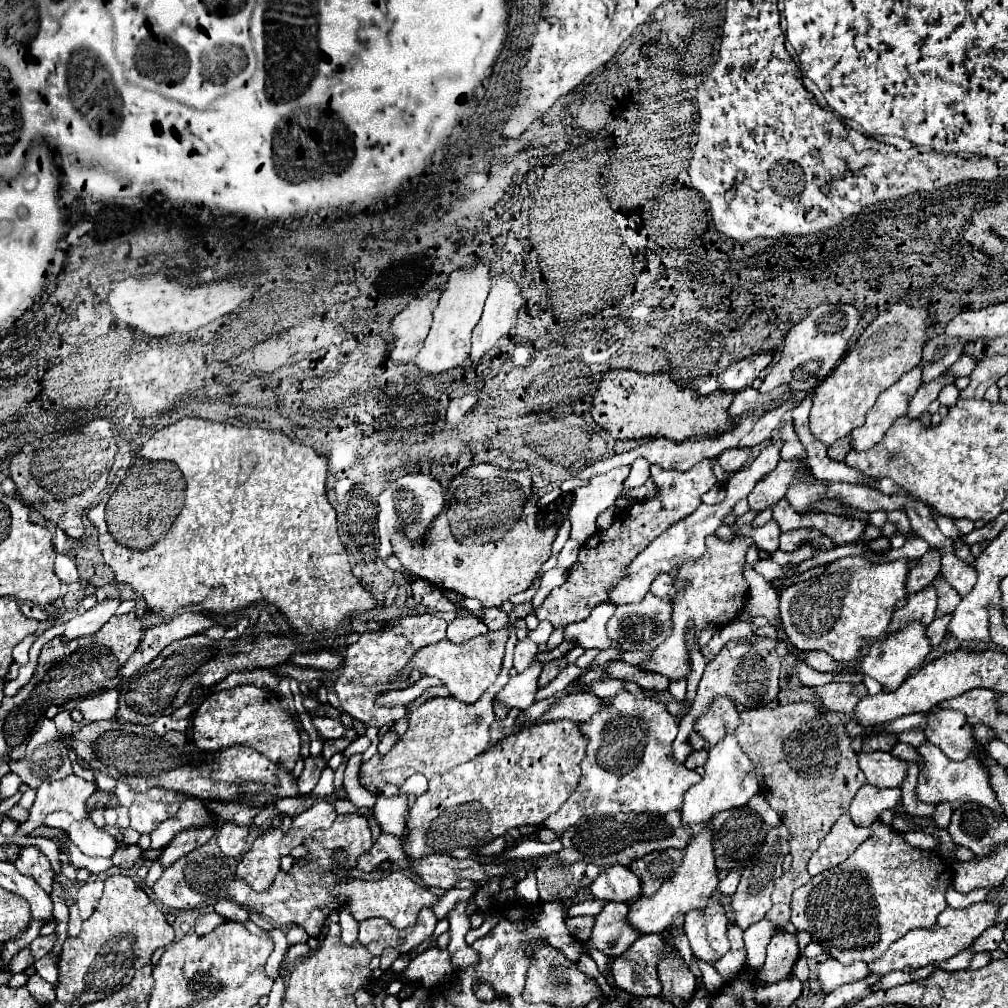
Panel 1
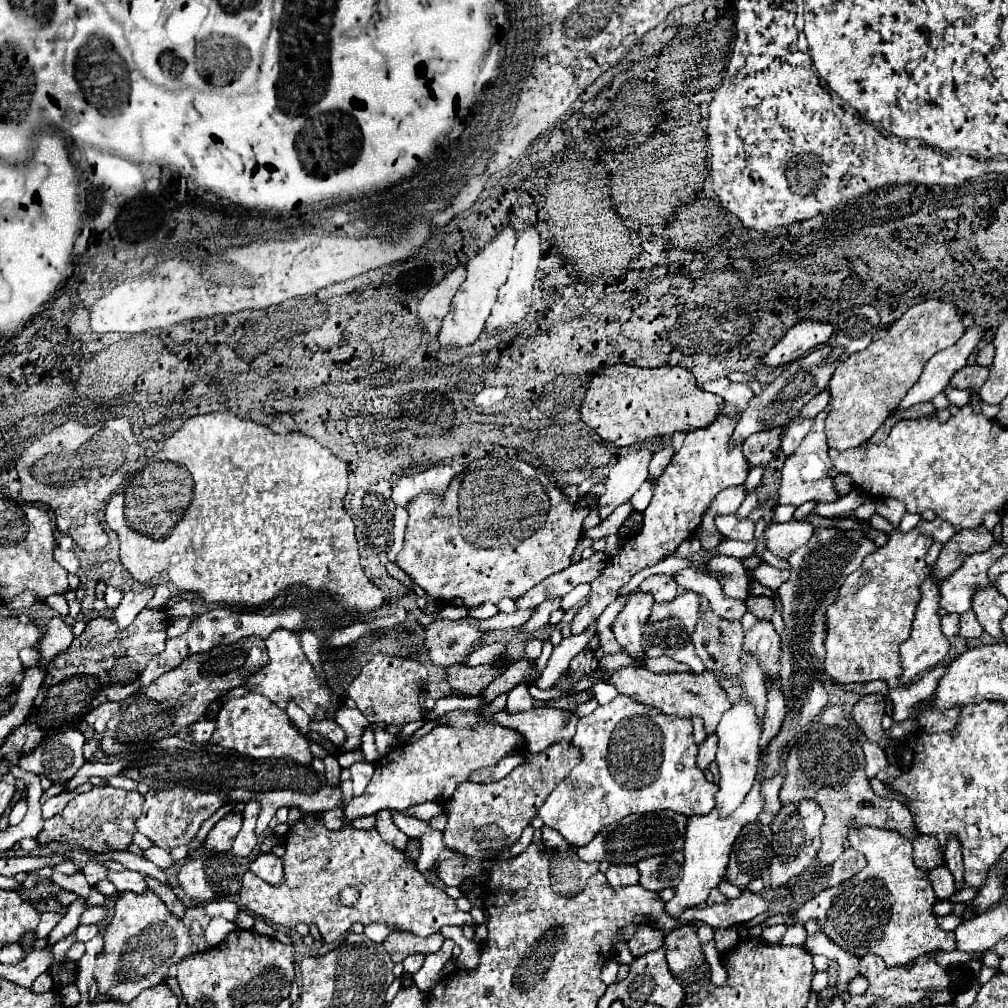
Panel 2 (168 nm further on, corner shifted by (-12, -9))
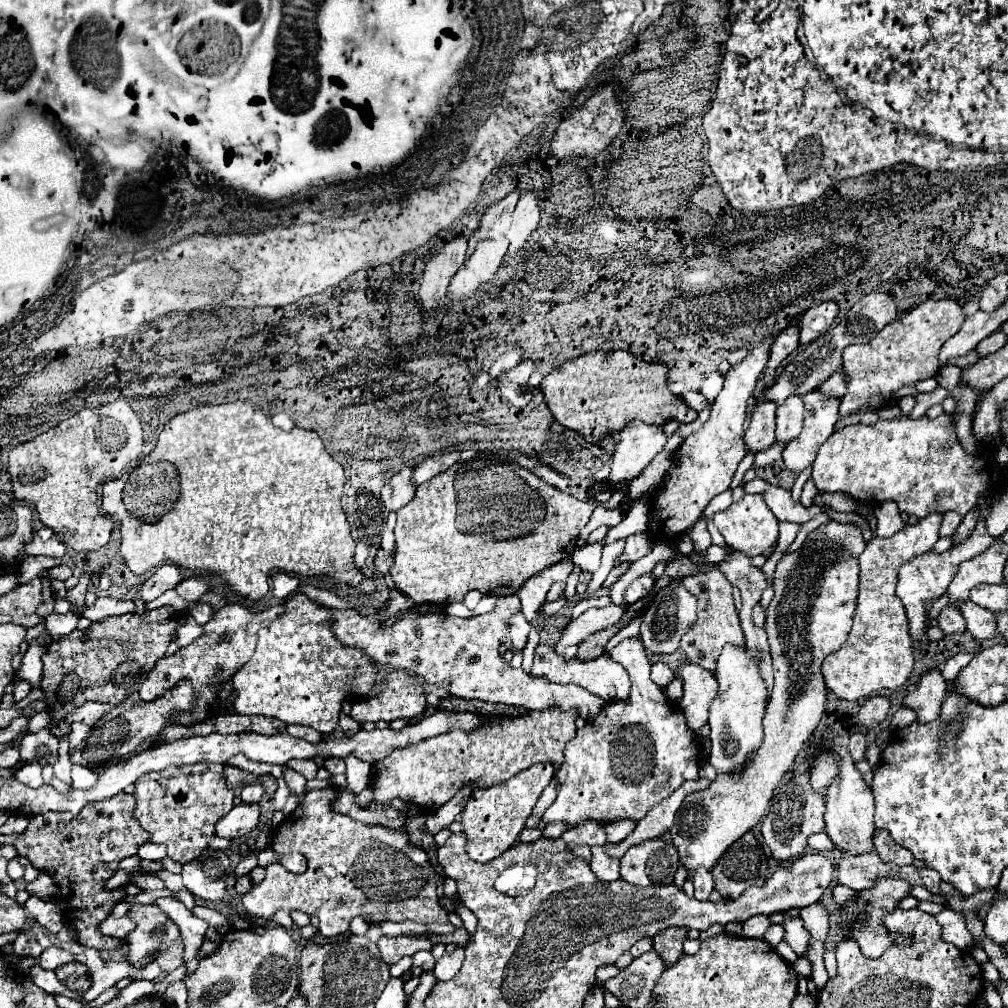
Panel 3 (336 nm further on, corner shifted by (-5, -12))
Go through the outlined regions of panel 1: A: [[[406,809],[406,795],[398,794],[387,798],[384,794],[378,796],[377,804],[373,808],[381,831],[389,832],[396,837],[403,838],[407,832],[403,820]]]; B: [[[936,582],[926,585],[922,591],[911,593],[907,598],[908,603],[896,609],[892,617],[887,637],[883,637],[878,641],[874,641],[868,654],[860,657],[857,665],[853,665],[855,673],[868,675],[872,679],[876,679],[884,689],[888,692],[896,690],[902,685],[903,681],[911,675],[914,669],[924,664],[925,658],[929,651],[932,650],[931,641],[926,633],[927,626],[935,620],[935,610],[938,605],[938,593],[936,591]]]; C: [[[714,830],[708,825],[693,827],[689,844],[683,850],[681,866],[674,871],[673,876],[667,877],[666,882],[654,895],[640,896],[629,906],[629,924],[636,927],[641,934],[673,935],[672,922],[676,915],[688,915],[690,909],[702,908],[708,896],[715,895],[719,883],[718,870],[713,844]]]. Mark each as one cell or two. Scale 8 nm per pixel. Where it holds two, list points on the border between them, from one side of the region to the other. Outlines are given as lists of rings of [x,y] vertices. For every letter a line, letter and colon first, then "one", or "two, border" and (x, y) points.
A: one
B: two, border (926, 626), (922, 622), (911, 620), (888, 634)
C: one

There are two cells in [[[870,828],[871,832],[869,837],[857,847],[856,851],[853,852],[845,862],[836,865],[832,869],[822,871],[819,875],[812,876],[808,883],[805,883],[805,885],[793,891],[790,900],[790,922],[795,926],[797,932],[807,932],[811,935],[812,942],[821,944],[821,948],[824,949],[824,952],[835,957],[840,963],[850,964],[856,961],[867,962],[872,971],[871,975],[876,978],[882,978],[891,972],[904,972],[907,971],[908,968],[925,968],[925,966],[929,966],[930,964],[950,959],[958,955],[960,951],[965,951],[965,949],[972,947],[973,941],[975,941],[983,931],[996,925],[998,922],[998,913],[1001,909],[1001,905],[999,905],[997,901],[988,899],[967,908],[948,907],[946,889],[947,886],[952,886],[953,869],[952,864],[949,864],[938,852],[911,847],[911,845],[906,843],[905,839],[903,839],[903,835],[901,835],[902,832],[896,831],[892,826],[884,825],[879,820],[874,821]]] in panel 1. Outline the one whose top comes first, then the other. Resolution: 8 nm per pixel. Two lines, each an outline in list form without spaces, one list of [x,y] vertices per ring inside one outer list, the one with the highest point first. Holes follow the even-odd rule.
[[[879,820],[874,821],[870,828],[869,837],[845,862],[812,876],[808,883],[793,891],[790,900],[790,922],[797,932],[807,932],[812,942],[821,944],[824,952],[844,964],[876,961],[895,940],[909,931],[932,929],[939,914],[948,907],[946,889],[952,886],[952,864],[934,850],[911,847],[903,839],[902,832]]]
[[[985,900],[967,908],[946,907],[937,918],[937,923],[932,929],[915,929],[909,931],[901,939],[895,940],[892,946],[881,955],[881,958],[868,963],[872,976],[882,978],[891,972],[904,972],[908,968],[925,968],[930,964],[945,961],[960,951],[972,947],[973,941],[998,922],[998,913],[1001,905],[997,901]]]

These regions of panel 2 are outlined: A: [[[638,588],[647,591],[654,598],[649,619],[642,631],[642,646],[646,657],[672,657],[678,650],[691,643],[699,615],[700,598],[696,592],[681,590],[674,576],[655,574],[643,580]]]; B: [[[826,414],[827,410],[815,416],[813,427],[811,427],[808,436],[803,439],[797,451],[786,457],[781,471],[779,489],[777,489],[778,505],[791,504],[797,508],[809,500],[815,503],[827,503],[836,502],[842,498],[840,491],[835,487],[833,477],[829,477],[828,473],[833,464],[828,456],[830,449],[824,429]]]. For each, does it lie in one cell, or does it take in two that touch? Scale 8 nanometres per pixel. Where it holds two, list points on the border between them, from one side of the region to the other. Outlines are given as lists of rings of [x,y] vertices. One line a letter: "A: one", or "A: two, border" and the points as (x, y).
A: two, border (681, 590), (673, 599), (654, 602)
B: one

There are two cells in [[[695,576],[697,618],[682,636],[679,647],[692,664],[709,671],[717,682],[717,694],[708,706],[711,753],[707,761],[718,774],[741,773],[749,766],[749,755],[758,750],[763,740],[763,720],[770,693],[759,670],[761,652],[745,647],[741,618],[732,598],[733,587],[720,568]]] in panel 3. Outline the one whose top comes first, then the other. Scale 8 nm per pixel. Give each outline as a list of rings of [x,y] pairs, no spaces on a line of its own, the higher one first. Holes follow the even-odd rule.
[[[720,568],[709,573],[696,574],[697,618],[687,633],[682,636],[679,647],[686,653],[692,664],[713,673],[722,649],[727,644],[745,646],[745,637],[740,628],[740,616],[734,606],[732,585]]]
[[[727,644],[711,674],[717,682],[717,694],[708,706],[711,753],[707,761],[715,767],[718,774],[741,773],[749,766],[749,755],[762,744],[763,720],[770,693],[759,670],[760,662],[761,652]]]

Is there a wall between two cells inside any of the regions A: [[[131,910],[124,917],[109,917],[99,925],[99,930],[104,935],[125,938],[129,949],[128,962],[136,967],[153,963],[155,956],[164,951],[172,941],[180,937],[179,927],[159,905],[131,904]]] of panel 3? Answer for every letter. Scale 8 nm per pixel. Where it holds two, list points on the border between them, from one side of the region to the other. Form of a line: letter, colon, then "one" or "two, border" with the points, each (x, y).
A: two, border (127, 915), (134, 922), (134, 927), (124, 937)

